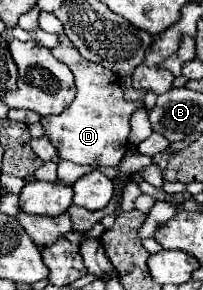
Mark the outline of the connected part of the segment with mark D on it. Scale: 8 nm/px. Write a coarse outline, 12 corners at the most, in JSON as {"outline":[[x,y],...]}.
{"outline":[[61,36],[51,54],[75,76],[73,102],[39,122],[61,160],[117,166],[127,102],[113,72]]}

